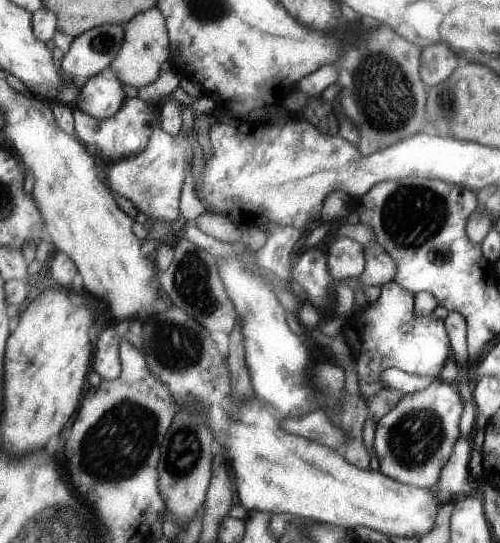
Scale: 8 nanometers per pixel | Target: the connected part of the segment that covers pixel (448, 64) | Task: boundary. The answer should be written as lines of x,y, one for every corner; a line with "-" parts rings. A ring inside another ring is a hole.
428,41
428,47
423,53
426,53
426,57
422,55
420,74
426,85
436,85
448,79
458,67
458,57
446,43
431,44

